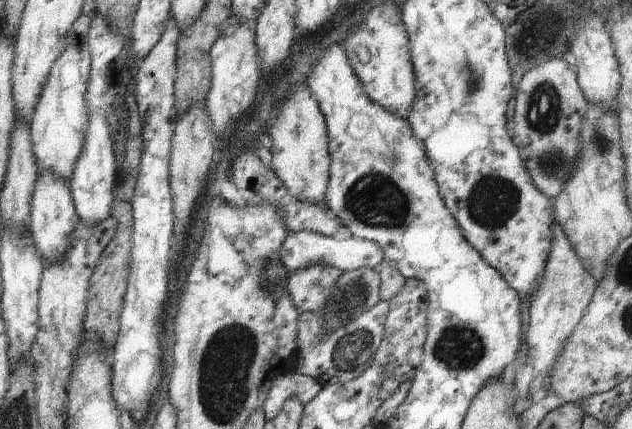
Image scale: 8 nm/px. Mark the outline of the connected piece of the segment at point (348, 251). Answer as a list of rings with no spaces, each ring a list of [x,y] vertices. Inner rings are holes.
[[[299,231],[292,232],[286,238],[281,249],[281,261],[288,269],[289,273],[295,272],[297,269],[308,267],[312,264],[326,262],[338,269],[348,273],[358,268],[378,268],[384,263],[381,249],[376,242],[370,240],[361,240],[356,236],[352,236],[347,240],[334,239],[332,236],[326,236],[321,232]]]

